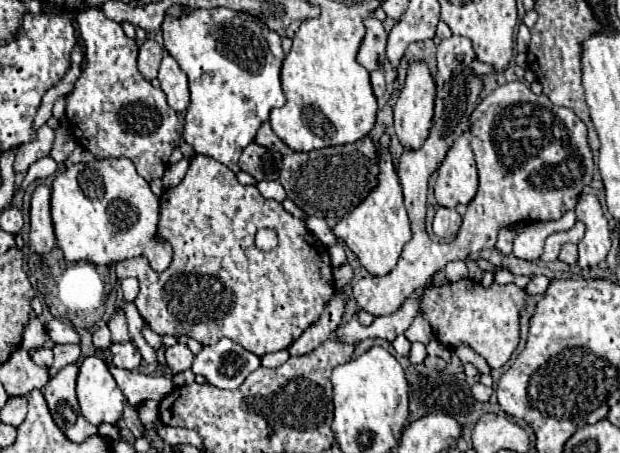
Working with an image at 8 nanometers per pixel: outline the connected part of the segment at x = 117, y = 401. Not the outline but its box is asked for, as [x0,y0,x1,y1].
[76,356,124,424]

